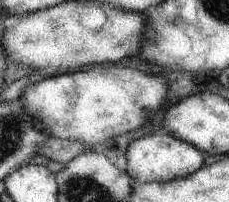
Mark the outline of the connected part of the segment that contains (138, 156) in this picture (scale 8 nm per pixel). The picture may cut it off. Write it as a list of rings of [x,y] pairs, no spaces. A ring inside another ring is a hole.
[[[168,132],[134,139],[125,150],[126,173],[136,182],[169,182],[186,177],[202,167],[202,153],[193,144],[178,140]]]

